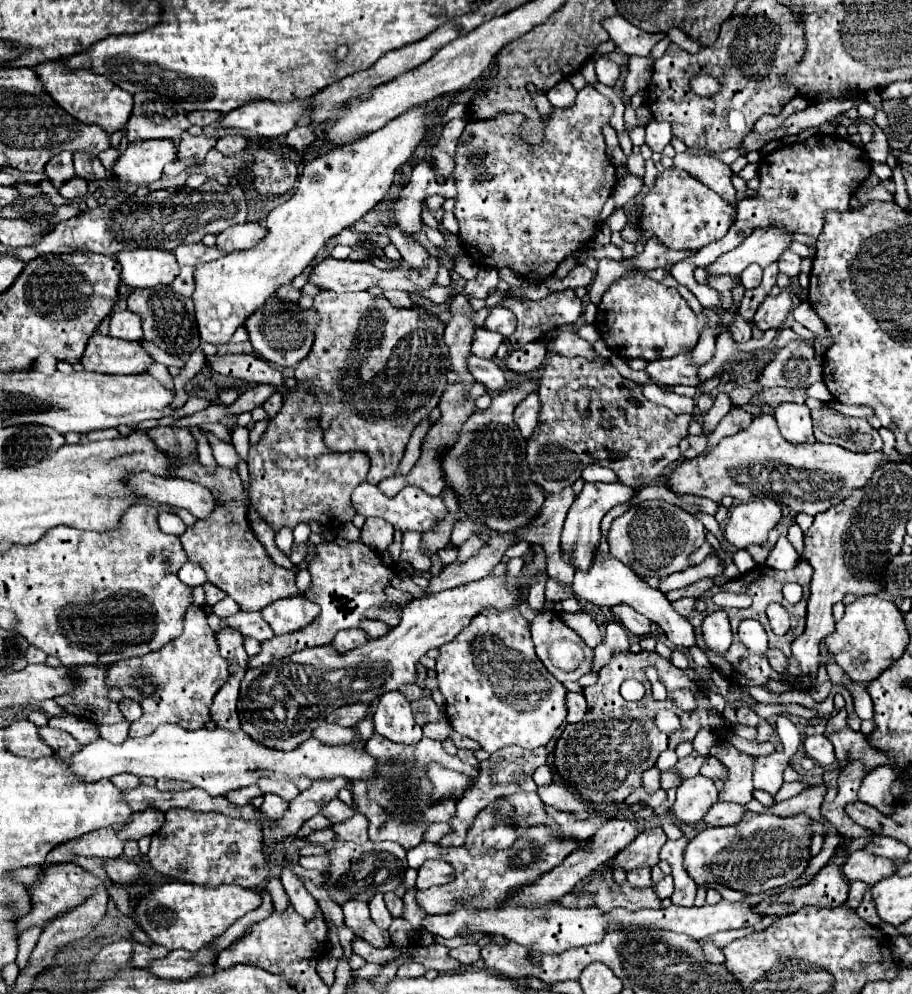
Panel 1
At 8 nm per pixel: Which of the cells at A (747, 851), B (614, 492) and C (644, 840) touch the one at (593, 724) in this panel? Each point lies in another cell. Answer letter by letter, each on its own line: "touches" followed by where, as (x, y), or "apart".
A: apart
B: apart
C: apart

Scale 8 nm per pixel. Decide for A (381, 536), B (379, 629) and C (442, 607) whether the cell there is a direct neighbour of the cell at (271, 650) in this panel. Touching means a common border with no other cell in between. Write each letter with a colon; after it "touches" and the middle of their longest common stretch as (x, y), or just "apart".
A: touches (370, 547)
B: touches (375, 620)
C: touches (290, 654)

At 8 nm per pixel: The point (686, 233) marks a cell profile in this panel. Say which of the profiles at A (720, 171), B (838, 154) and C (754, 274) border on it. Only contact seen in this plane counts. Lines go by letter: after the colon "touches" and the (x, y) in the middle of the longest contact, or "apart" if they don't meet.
A: touches (705, 184)
B: touches (716, 240)
C: apart

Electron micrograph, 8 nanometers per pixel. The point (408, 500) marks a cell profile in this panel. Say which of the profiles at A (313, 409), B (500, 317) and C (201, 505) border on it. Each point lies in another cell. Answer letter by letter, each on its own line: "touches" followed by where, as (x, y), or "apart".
A: touches (351, 495)
B: apart
C: apart

